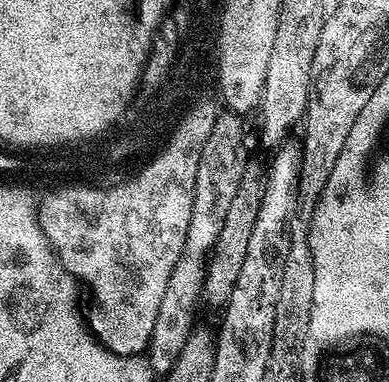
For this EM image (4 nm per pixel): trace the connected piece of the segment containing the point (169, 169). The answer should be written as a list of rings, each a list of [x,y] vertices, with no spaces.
[[[193,123],[183,130],[168,153],[134,184],[104,194],[88,190],[61,193],[49,198],[45,210],[39,214],[41,229],[65,268],[80,282],[85,284],[86,281],[93,291],[93,297],[97,300],[93,321],[91,317],[93,335],[105,348],[121,357],[144,354],[153,337],[155,315],[159,315],[159,303],[163,299],[167,279],[171,279],[171,271],[175,271],[175,263],[179,263],[179,255],[187,239],[194,166],[205,135],[206,124]]]

